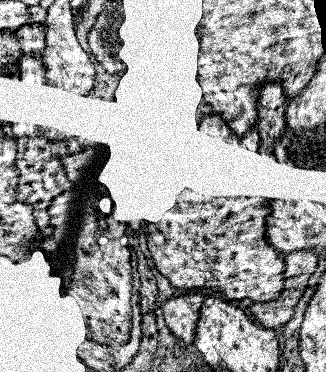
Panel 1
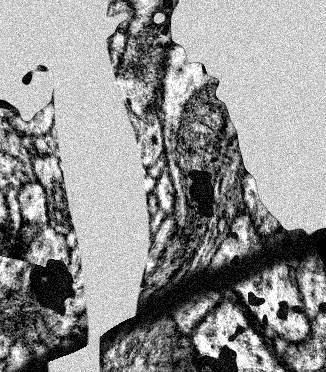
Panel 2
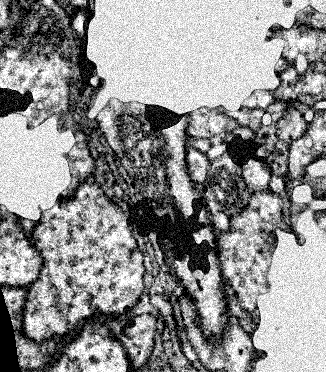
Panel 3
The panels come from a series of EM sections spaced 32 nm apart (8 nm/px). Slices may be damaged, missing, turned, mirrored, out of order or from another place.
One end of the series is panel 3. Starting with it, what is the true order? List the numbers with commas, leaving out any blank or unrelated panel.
3, 2, 1

